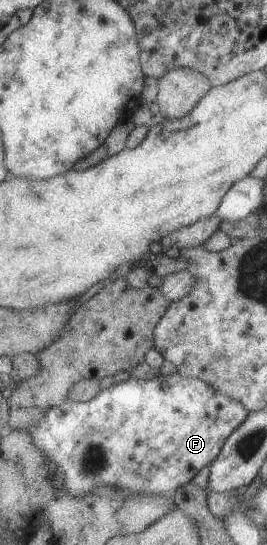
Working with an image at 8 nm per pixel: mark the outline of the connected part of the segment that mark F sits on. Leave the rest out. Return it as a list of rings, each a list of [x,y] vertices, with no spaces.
[[[179,373],[158,374],[147,381],[131,378],[112,384],[87,402],[69,398],[39,416],[40,421],[32,427],[31,434],[44,455],[62,469],[66,489],[77,496],[97,493],[100,486],[111,485],[137,494],[171,497],[179,485],[195,476],[202,466],[213,462],[224,440],[245,420],[248,412],[239,401],[199,379]]]

